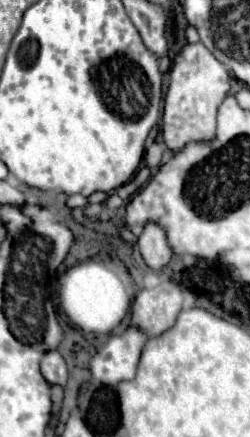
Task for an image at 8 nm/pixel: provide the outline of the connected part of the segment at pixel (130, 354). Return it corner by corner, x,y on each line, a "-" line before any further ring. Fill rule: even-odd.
132,326
122,336
110,336
90,358
92,376
106,386
118,386
122,380
132,380
146,340
148,336

